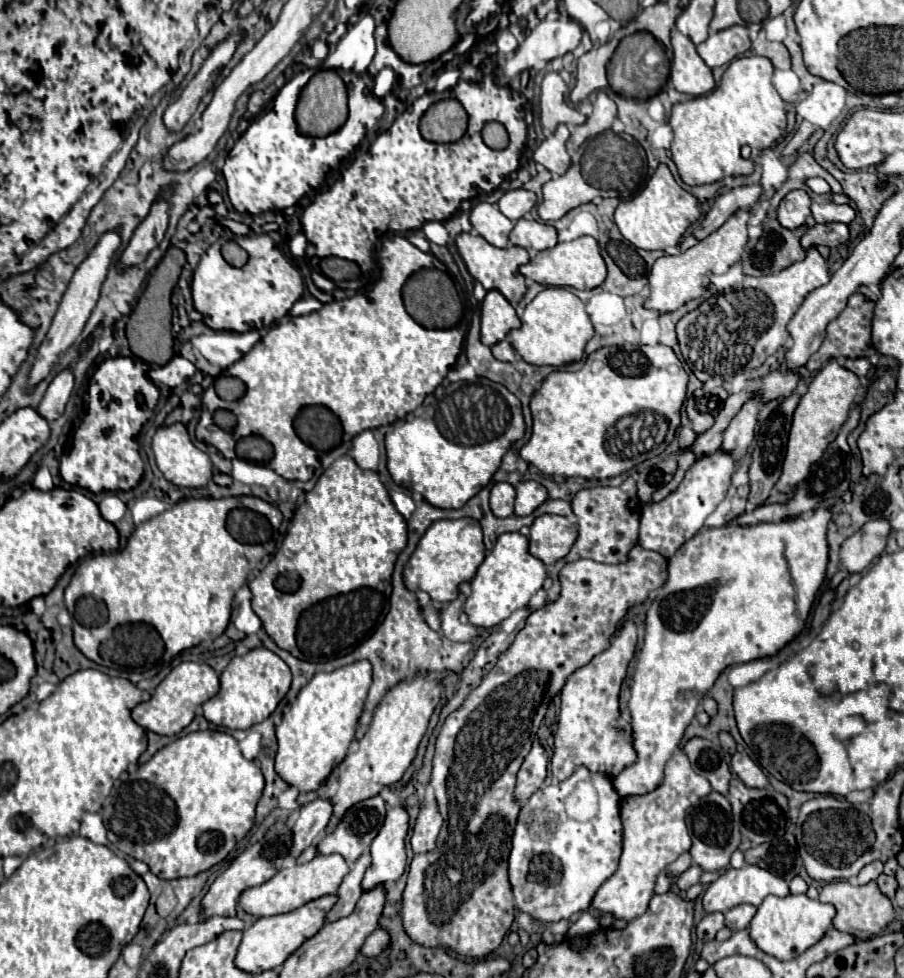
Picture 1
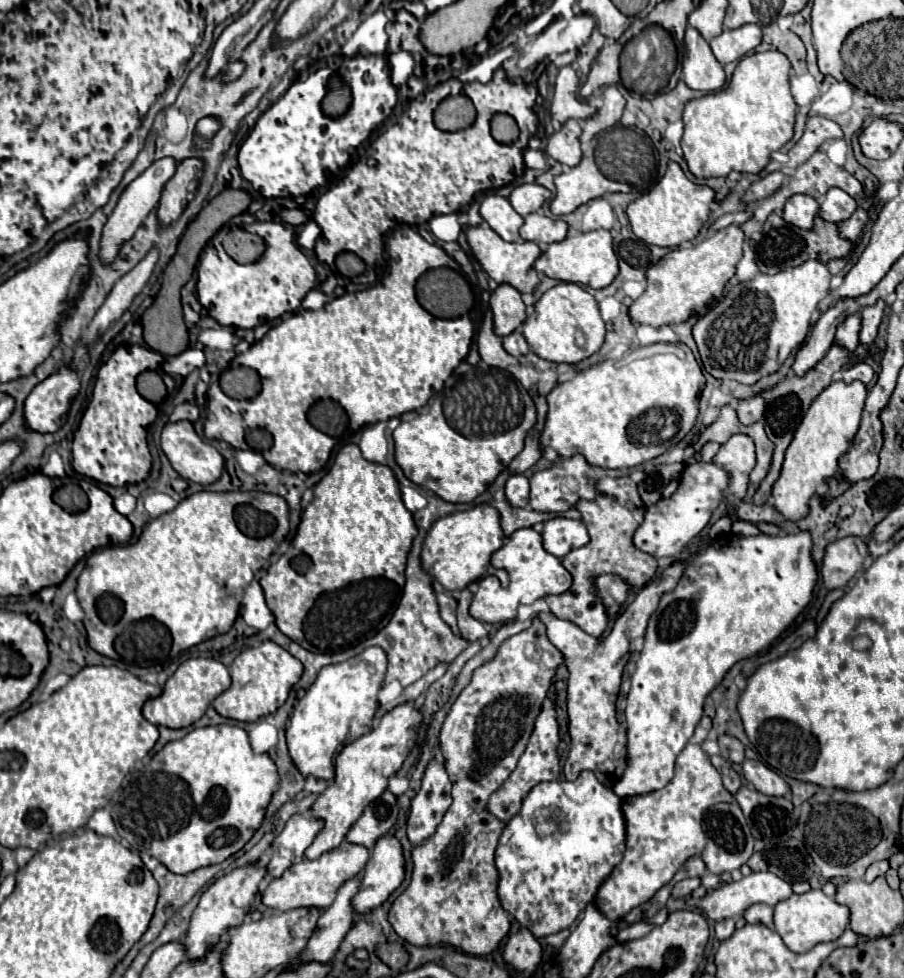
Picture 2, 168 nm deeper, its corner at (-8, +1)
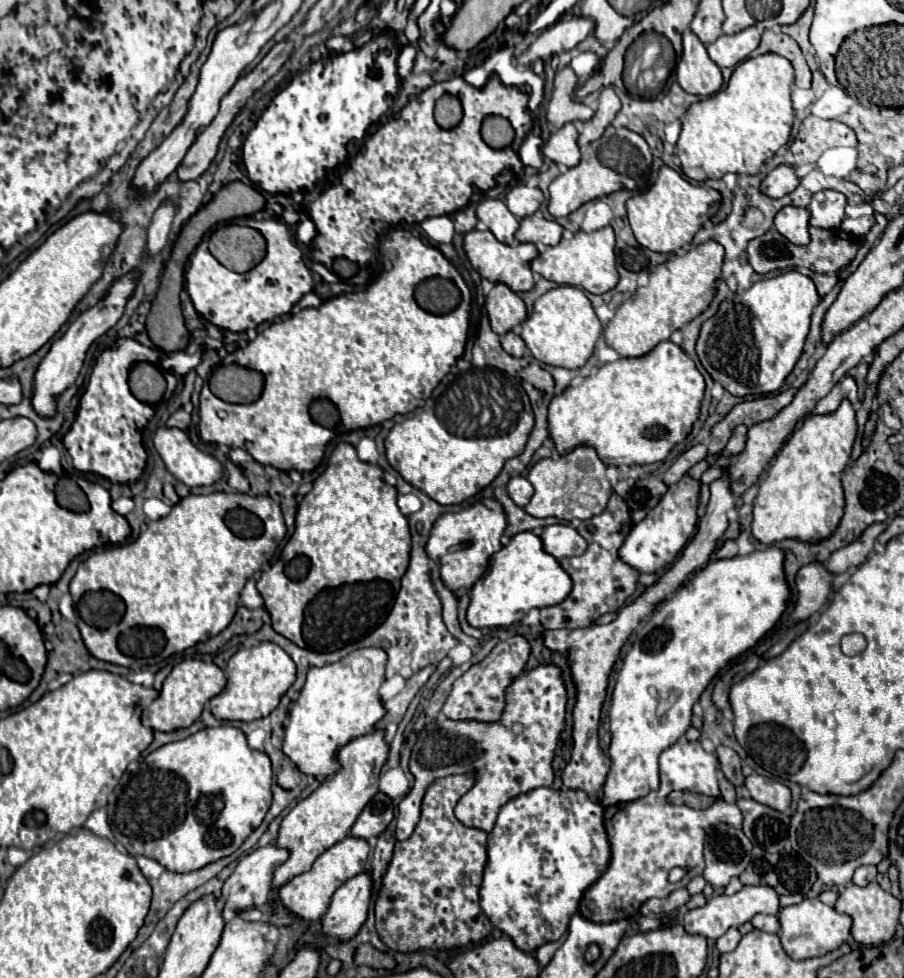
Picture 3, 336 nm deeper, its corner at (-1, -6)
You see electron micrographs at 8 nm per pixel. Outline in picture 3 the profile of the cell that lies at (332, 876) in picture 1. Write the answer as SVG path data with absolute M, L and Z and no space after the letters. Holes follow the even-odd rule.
M352 836L344 838L336 846L328 848L324 854L320 854L308 872L304 872L304 874L292 878L290 882L286 882L284 886L280 886L280 890L278 890L280 902L284 904L284 908L288 908L290 912L294 912L296 916L300 916L304 920L320 920L330 906L332 894L348 878L366 870L366 856L368 856L368 842L364 842L362 838L352 838Z

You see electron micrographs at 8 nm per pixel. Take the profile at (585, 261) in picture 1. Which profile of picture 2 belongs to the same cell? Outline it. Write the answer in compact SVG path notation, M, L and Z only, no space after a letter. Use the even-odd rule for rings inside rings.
M595 229L595 231L579 233L575 237L567 237L565 241L559 241L559 243L551 243L549 249L535 261L535 269L557 281L581 283L581 285L589 285L593 289L603 289L603 287L611 285L611 281L619 273L617 255L613 251L611 231Z

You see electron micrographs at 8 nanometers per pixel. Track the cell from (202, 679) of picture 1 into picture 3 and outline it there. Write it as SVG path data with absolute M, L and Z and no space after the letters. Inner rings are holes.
M184 660L174 666L168 678L162 684L160 696L142 712L142 724L160 730L160 732L174 732L180 728L188 728L194 720L200 718L204 704L218 696L226 686L226 676L216 664L208 664L202 660Z

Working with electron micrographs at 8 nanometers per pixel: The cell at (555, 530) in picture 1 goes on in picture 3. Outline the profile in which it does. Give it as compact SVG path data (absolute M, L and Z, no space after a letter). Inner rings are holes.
M552 524L542 532L544 550L556 560L580 556L586 550L586 540L570 524Z

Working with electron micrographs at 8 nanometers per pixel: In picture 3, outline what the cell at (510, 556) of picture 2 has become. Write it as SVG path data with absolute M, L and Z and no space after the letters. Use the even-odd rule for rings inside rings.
M520 532L498 550L484 576L470 590L468 624L474 628L496 628L518 622L530 608L560 604L572 590L570 576L562 570L556 558L544 552L542 540L532 532Z

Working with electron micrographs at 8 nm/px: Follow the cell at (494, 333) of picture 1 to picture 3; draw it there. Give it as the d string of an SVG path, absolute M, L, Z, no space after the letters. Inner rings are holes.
M494 284L486 296L486 310L492 330L500 336L526 320L526 306L522 298L514 294L506 284Z

